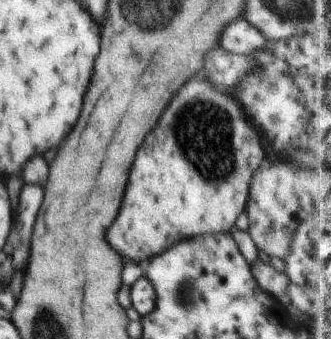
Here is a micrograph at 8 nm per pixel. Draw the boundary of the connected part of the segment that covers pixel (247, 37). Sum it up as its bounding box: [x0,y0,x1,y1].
[221,17,268,55]

